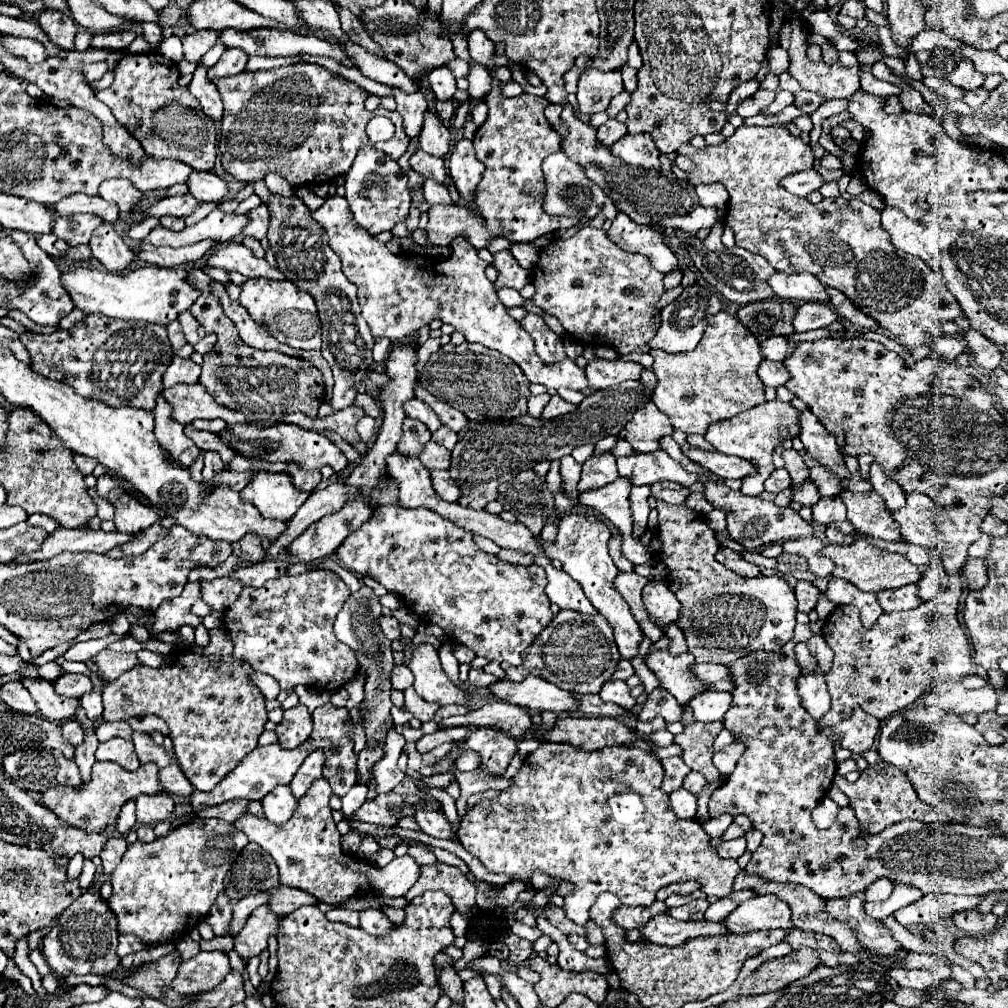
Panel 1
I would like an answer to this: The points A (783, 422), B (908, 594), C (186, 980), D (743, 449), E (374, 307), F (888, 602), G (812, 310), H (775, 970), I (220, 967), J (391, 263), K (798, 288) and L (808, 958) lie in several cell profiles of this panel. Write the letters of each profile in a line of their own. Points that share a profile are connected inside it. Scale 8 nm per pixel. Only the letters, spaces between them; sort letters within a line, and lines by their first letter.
A D
B F
C I
E J
G
H L
K

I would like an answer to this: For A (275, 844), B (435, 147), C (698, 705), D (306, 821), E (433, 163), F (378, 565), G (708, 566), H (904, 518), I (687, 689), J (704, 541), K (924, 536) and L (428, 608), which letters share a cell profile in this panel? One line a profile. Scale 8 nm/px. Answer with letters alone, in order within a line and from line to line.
A D
B
C
E
F L
G J
H K
I

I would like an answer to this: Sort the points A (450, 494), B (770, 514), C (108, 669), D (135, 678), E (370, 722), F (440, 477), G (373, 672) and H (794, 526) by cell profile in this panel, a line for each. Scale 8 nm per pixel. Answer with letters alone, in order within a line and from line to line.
A F
B H
C
D
E G

